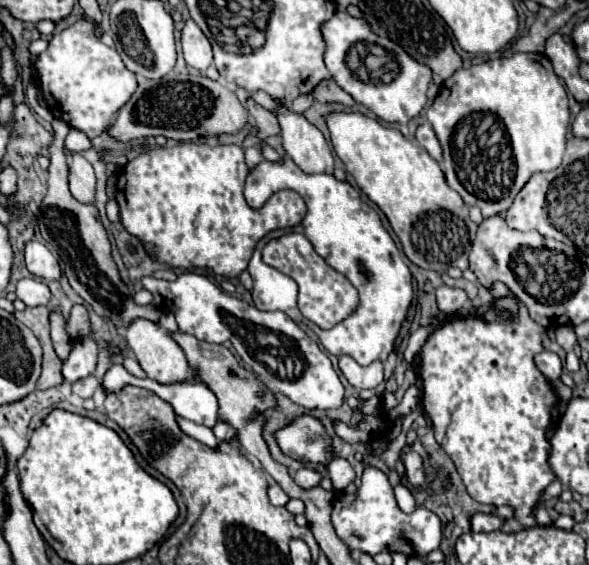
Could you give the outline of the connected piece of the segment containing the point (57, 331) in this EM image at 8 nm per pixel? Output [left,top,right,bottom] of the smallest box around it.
[50,312,74,360]

